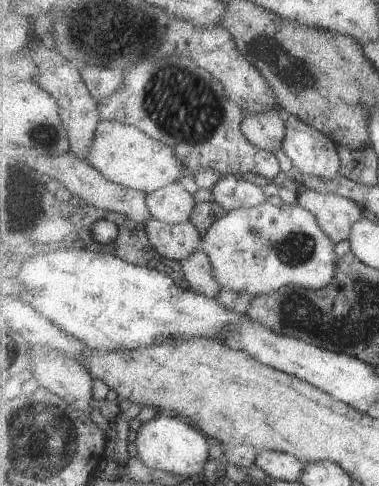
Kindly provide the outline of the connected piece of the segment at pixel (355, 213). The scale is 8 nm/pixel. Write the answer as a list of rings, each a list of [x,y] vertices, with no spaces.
[[[306,189],[298,196],[298,205],[314,212],[322,230],[335,243],[348,240],[351,228],[363,218],[363,209],[358,203],[336,193]]]

